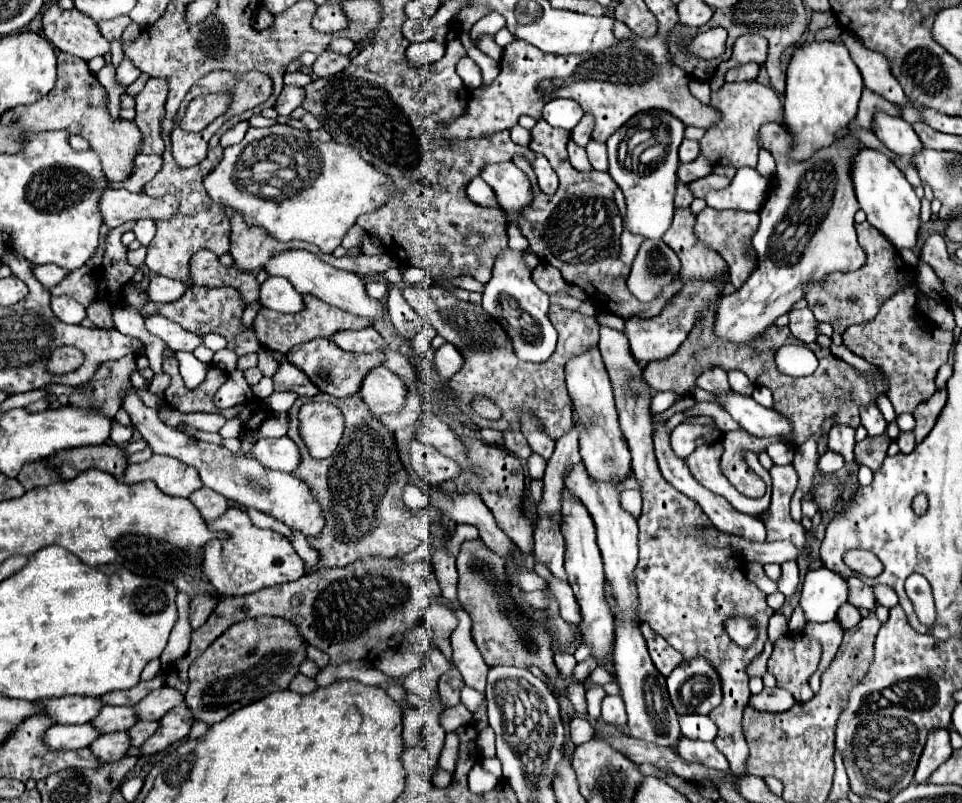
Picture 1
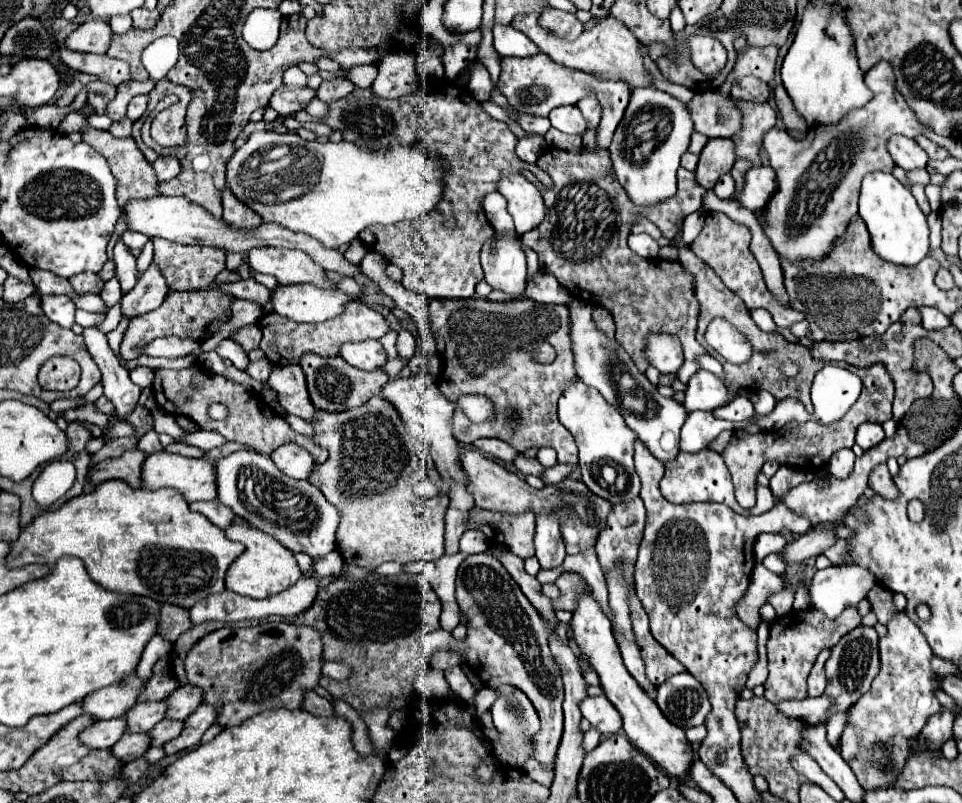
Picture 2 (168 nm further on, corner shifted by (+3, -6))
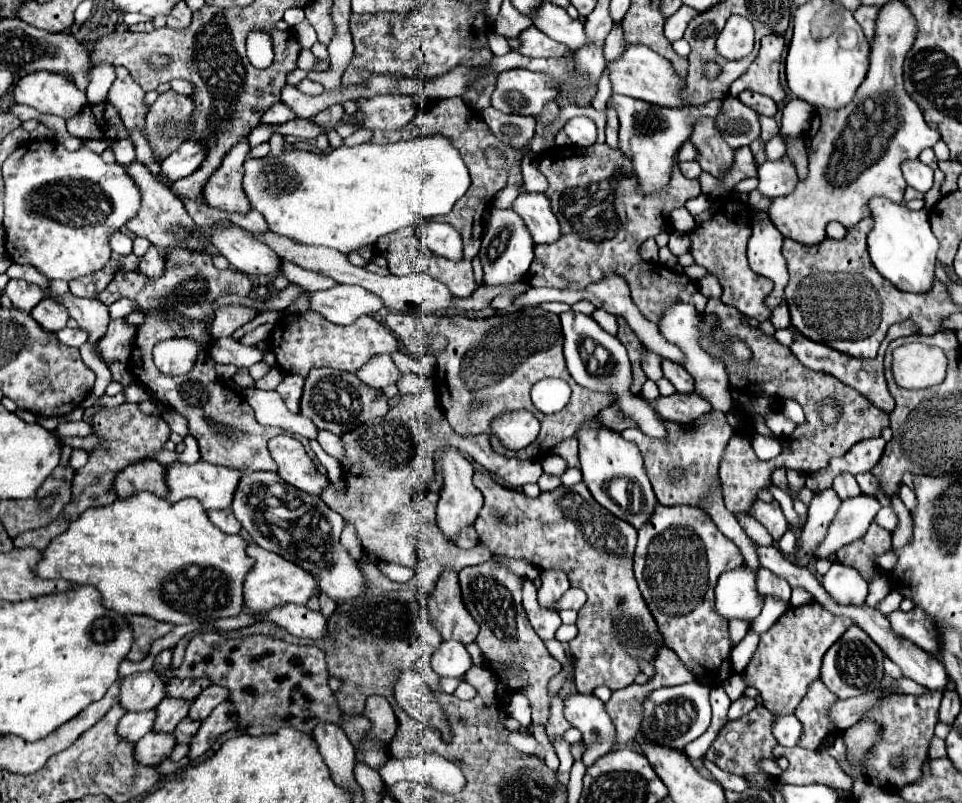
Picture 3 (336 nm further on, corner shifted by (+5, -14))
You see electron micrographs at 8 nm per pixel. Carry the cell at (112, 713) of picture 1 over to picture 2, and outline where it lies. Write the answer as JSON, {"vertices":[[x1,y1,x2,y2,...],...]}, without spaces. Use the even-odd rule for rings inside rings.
{"vertices":[[166,700,160,702,138,702,126,712,128,732,150,732,156,722,166,718]]}

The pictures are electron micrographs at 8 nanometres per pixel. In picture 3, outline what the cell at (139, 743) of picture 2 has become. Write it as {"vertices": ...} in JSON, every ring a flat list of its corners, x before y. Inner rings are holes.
{"vertices":[[148,732,138,742,134,742,134,758,144,766,154,766,170,756,174,748,174,734]]}

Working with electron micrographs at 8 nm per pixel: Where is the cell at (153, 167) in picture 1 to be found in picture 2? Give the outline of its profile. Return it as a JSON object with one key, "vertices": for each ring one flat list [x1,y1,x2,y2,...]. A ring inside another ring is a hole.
{"vertices":[[160,156,152,166,156,168,158,180,172,180,180,174,180,168,182,168,176,156]]}

